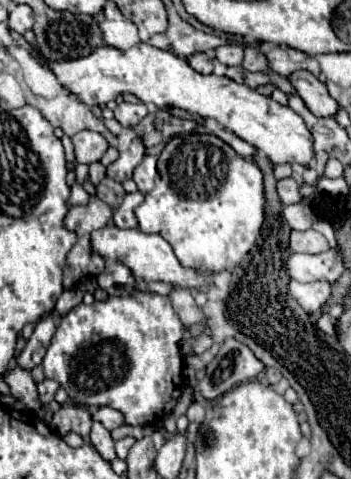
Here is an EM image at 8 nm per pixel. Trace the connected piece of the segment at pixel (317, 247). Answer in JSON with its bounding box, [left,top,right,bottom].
[291,231,329,253]

